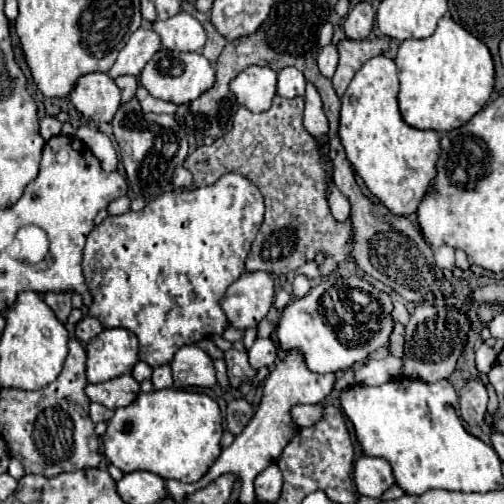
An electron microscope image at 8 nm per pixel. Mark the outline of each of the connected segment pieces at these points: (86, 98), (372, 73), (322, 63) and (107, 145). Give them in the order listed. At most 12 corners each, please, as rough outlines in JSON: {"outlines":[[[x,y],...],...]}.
{"outlines":[[[107,73],[77,79],[69,93],[87,119],[109,123],[121,91]],[[393,59],[341,97],[343,147],[367,189],[413,215],[435,189],[439,135],[409,127]],[[335,45],[323,47],[317,55],[321,75],[331,79],[337,69]],[[79,127],[77,137],[105,171],[117,169],[117,151],[105,133]]]}

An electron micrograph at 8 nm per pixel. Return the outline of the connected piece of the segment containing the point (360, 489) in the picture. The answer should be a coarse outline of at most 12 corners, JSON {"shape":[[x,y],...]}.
{"shape":[[363,455],[353,481],[359,495],[381,499],[395,483],[385,459]]}

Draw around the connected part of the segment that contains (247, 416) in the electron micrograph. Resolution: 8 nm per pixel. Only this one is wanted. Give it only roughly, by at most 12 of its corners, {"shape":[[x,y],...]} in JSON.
{"shape":[[245,399],[227,405],[225,421],[233,435],[239,435],[253,417]]}

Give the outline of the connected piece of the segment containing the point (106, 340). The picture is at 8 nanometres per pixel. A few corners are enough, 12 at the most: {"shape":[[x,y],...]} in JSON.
{"shape":[[105,329],[87,343],[87,381],[131,373],[137,337]]}

